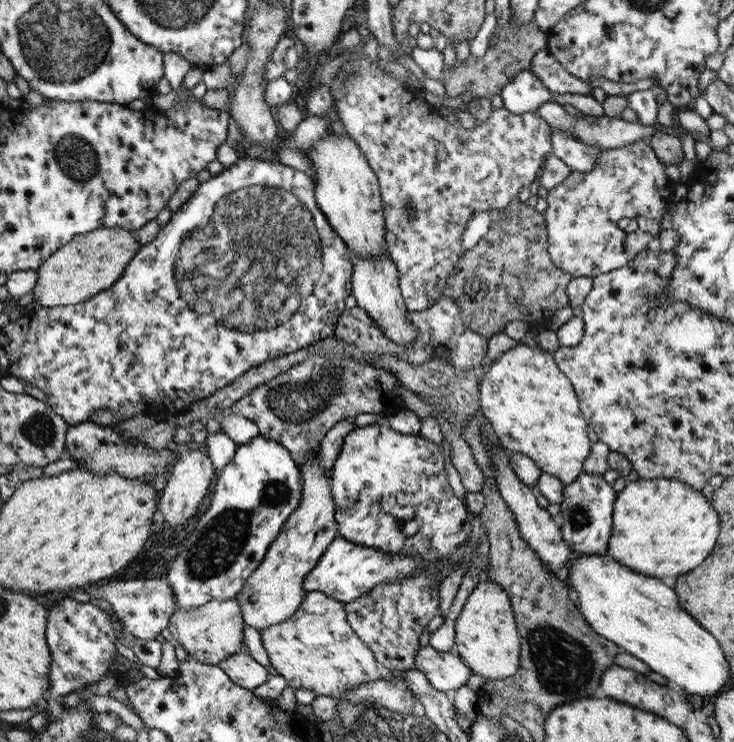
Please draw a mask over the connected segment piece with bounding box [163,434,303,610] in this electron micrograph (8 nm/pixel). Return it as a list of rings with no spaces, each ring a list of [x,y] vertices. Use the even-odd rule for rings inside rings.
[[[258,434],[246,444],[237,445],[232,461],[216,476],[216,488],[208,509],[187,528],[188,536],[180,539],[178,553],[165,571],[164,579],[174,588],[176,606],[192,610],[210,600],[232,600],[238,596],[247,578],[260,566],[260,562],[274,538],[282,532],[286,520],[298,508],[302,498],[303,480],[300,466],[286,447]]]

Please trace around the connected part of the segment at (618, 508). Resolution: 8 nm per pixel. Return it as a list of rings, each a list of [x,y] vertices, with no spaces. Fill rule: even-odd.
[[[678,479],[632,481],[616,495],[607,554],[626,568],[657,579],[680,576],[700,566],[716,546],[718,514],[701,491]]]

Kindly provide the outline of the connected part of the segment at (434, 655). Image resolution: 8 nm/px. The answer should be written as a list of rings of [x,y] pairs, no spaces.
[[[431,645],[420,646],[414,662],[414,669],[426,674],[430,685],[442,692],[464,687],[472,674],[456,652],[438,652]]]

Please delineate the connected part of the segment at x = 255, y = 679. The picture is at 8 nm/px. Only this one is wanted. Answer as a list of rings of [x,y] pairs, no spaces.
[[[239,652],[219,662],[219,667],[237,686],[254,690],[266,682],[271,674],[266,667],[256,662],[250,655]]]

